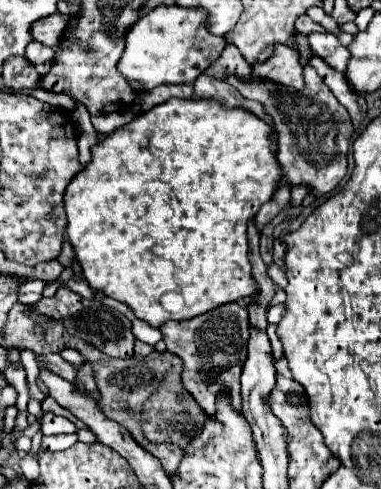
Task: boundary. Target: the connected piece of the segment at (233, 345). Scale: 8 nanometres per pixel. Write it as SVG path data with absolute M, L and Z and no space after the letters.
M229 302L223 304L211 312L205 312L197 318L191 320L183 320L183 322L169 322L165 326L161 326L163 332L163 342L167 344L167 352L177 354L183 360L183 372L181 372L181 384L185 386L185 390L195 398L195 402L199 404L199 408L205 412L205 416L213 418L215 416L215 400L221 394L229 394L231 406L235 412L243 412L243 402L241 402L241 384L239 384L239 376L245 364L245 356L247 356L247 338L249 338L249 316L247 316L247 308L243 304L237 302Z

